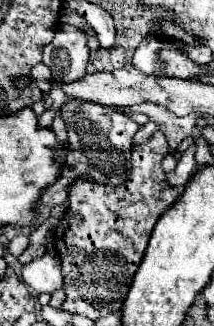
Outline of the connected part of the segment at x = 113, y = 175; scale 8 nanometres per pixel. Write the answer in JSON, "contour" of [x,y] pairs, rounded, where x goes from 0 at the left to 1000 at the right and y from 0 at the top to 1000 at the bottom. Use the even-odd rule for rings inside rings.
{"contour":[[[322,307],[276,337],[285,362],[304,368],[313,393],[313,485],[294,503],[294,521],[257,564],[220,571],[192,595],[192,626],[248,638],[266,626],[304,620],[304,558],[360,546],[369,534],[416,534],[444,558],[547,571],[593,552],[593,534],[612,521],[612,454],[621,454],[621,417],[650,399],[650,387],[621,374],[621,362],[584,356],[575,344],[519,331],[519,325],[444,325],[435,313],[350,313]]]}

